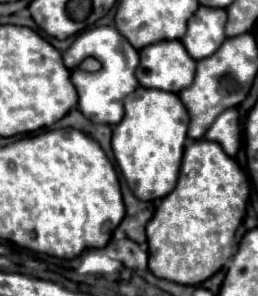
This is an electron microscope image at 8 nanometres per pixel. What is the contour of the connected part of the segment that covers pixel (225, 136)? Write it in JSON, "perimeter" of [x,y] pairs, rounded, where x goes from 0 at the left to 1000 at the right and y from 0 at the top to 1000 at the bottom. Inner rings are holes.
{"perimeter":[[[880,368],[833,402],[818,436],[795,449],[795,470],[864,490],[864,510],[895,530],[919,517],[926,476],[934,476],[934,443],[926,443],[926,402],[919,395],[926,395],[919,368]]]}

